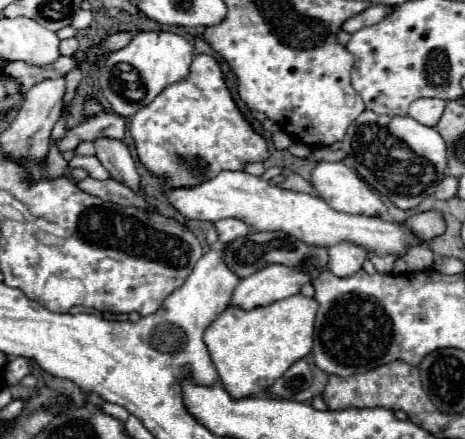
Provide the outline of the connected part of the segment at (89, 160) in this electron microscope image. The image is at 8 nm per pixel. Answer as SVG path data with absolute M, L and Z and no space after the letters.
M75 157L69 161L69 167L75 169L75 167L83 167L87 169L87 173L95 179L109 179L111 175L107 173L107 169L103 169L103 165L99 165L99 159L97 157Z

